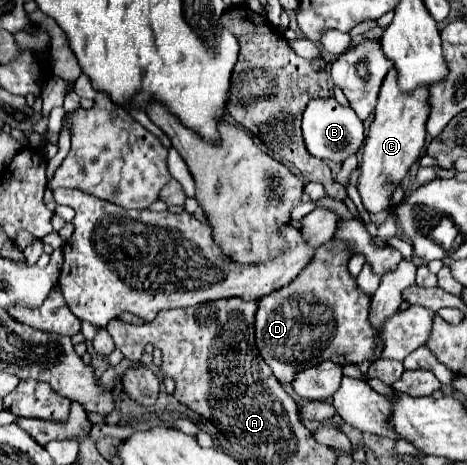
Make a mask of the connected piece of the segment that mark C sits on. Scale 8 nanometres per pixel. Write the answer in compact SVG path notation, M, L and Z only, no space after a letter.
M390 68L386 80L380 88L380 98L376 104L374 120L368 130L368 138L362 146L362 162L360 162L360 182L358 192L362 196L364 208L368 214L376 214L380 210L388 210L388 196L392 196L392 184L402 182L408 168L420 158L420 152L426 142L426 120L430 116L430 88L418 86L412 92L402 92L398 88L398 72Z

